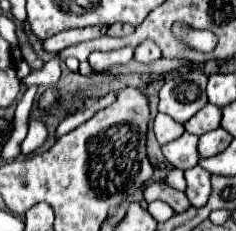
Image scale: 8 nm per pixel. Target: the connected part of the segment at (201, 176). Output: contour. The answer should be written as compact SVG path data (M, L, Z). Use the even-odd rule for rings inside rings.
M192 167L186 171L186 197L194 207L204 207L210 197L210 173L202 167Z

